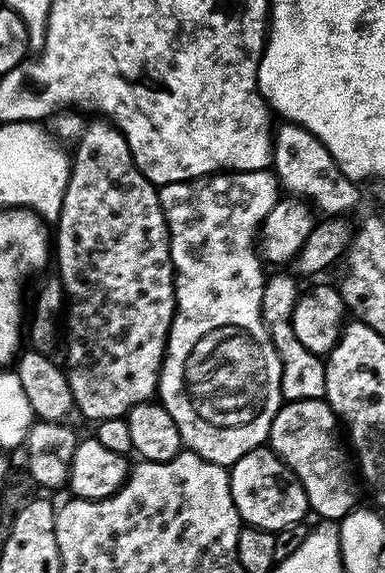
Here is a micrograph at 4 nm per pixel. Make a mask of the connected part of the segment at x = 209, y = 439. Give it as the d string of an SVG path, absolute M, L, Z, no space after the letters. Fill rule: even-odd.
M250 170L213 172L197 180L165 184L159 194L168 227L174 280L186 280L188 286L206 284L216 290L222 288L222 294L226 300L232 300L232 304L248 304L252 330L250 322L242 324L238 308L232 308L234 322L218 324L218 328L208 330L208 338L200 340L200 354L194 358L198 364L196 378L186 378L186 382L192 384L180 384L180 390L176 390L180 400L174 420L186 420L174 422L181 445L203 460L231 466L250 450L268 444L270 426L282 403L282 366L262 314L266 271L258 251L258 229L266 214L281 200L282 189L275 171ZM182 428L206 428L206 432L202 436L183 434Z

